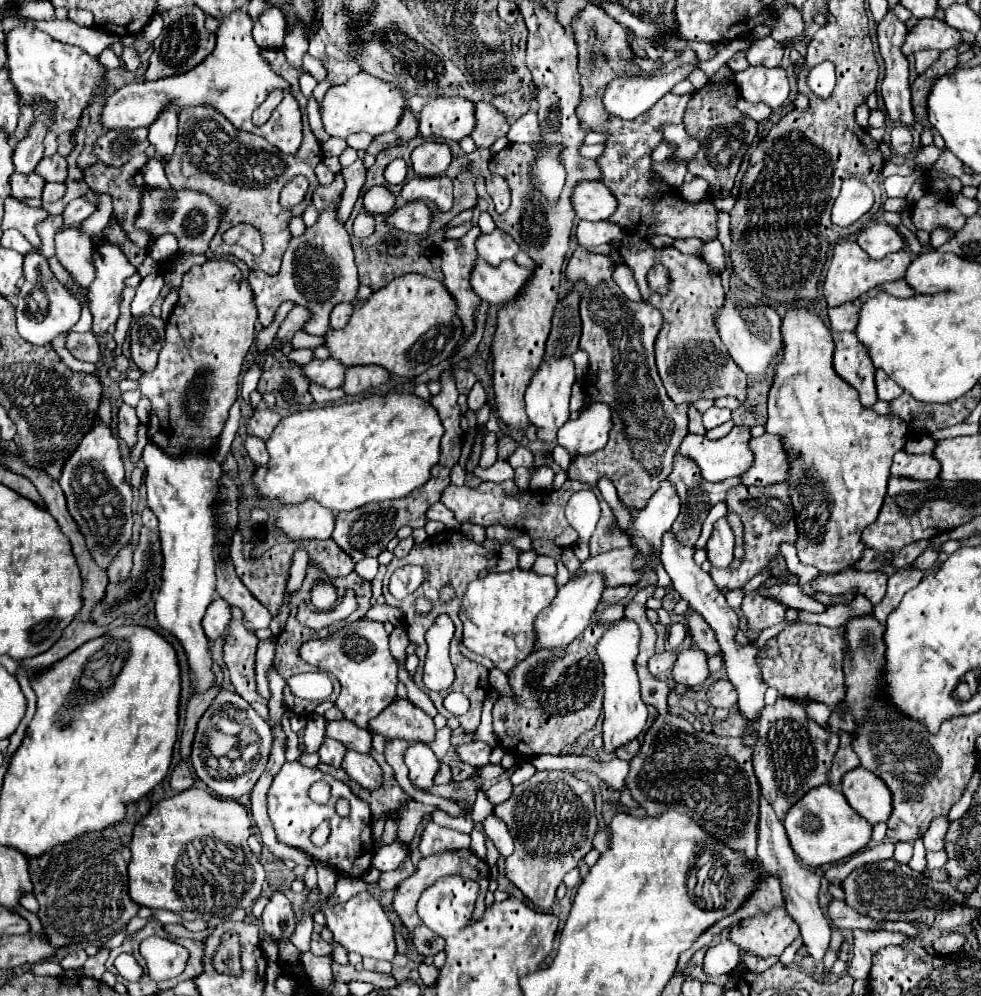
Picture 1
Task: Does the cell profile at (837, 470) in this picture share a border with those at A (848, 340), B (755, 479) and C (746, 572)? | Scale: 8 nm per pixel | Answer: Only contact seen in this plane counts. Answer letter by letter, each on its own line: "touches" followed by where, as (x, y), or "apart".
A: touches (842, 377)
B: touches (784, 449)
C: touches (793, 511)

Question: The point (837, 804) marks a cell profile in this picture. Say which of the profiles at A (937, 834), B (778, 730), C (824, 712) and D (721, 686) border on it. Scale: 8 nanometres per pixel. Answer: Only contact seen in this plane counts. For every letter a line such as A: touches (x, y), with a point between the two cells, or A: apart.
A: apart
B: touches (802, 798)
C: apart
D: apart

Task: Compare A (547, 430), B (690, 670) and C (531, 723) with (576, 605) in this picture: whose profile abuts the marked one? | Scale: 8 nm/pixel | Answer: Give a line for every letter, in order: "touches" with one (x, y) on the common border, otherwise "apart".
A: apart
B: apart
C: touches (565, 645)

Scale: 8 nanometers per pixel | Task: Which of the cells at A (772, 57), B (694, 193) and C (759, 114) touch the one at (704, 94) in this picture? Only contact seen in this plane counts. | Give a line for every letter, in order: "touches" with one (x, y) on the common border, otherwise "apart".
A: apart
B: touches (706, 181)
C: touches (742, 112)

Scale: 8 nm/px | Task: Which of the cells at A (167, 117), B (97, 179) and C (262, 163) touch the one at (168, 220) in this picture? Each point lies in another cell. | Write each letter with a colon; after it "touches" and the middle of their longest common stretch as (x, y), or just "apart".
A: apart
B: touches (139, 213)
C: touches (211, 198)

